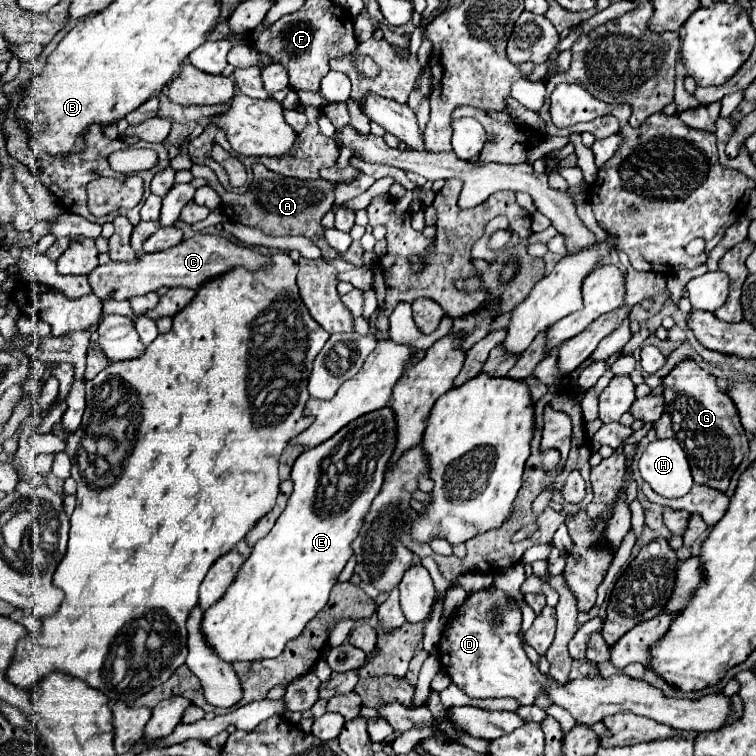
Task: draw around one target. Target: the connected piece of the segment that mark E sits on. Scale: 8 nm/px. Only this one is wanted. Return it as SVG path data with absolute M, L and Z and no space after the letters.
M386 406L352 420L328 442L308 448L298 456L290 474L294 492L290 494L286 510L276 520L274 528L254 544L250 558L242 564L236 580L230 584L222 600L204 612L202 632L224 662L278 656L286 642L300 636L304 626L328 604L332 586L338 582L342 568L354 554L350 544L358 538L372 500L382 488L384 472L396 450L396 438L396 414Z

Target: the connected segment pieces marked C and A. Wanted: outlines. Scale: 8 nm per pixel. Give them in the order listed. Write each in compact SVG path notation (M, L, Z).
M194 234L188 240L182 240L180 244L162 250L162 252L150 252L140 254L138 260L130 262L108 262L104 266L96 266L86 278L92 286L92 292L100 300L128 300L136 294L148 294L162 286L184 286L184 288L200 288L206 280L220 276L222 272L228 272L230 268L244 266L248 270L256 270L262 264L268 264L268 258L260 252L242 246L230 238L214 236L214 234Z
M194 164L190 168L192 176L196 178L206 178L208 186L214 188L220 198L220 210L222 214L232 220L232 222L240 222L252 228L262 230L268 236L304 236L310 238L320 250L322 250L322 258L332 260L332 258L342 258L346 262L352 262L356 266L362 266L362 246L352 246L346 254L338 254L332 246L326 244L324 240L324 230L320 226L320 218L332 208L334 196L332 196L332 184L326 180L298 180L298 178L286 178L280 176L276 172L270 172L268 168L264 168L262 164L254 164L254 182L252 186L244 192L244 194L234 194L222 188L222 184L218 182L216 174L208 168L208 166L198 166Z

